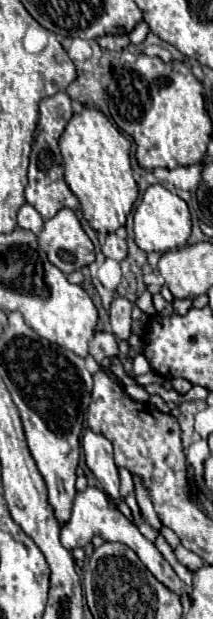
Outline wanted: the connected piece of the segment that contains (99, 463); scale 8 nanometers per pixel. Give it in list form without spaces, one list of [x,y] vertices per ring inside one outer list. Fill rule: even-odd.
[[[87,428],[81,446],[83,446],[89,470],[101,482],[105,494],[119,506],[123,502],[123,498],[119,494],[121,480],[119,480],[119,470],[117,470],[117,466],[113,462],[113,446],[111,446],[111,442],[107,438],[103,438],[101,434],[93,434]]]

